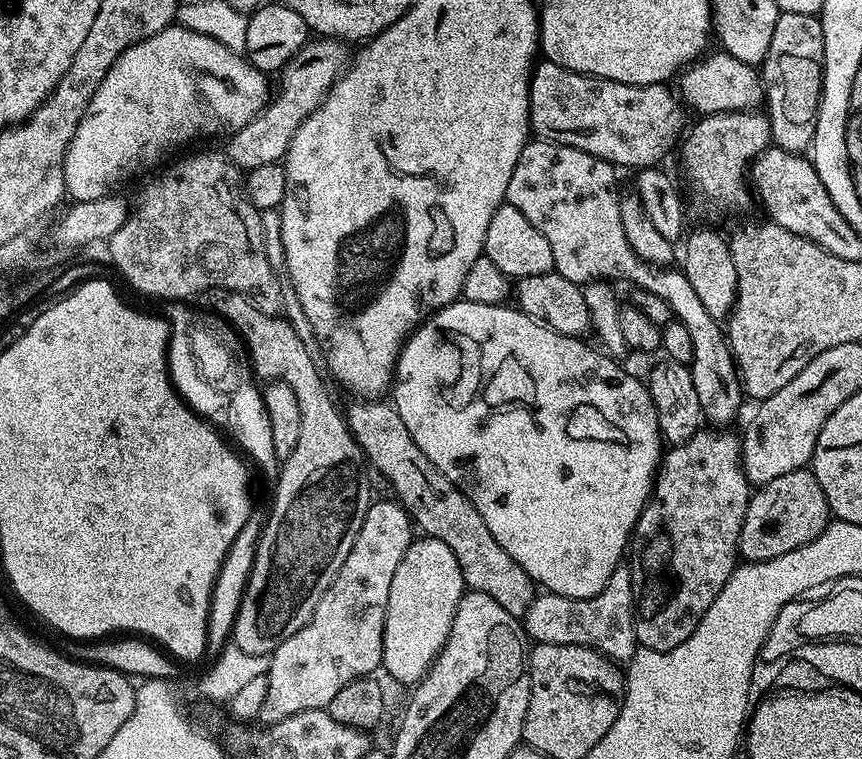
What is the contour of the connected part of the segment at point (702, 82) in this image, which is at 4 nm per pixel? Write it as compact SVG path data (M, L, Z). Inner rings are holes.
M716 50L705 54L695 64L688 65L679 73L678 95L689 109L696 114L709 116L715 112L746 112L757 107L765 99L766 89L761 73L746 62L738 62L728 52Z

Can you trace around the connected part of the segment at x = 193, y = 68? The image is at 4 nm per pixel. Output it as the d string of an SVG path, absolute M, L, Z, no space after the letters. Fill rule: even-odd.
M175 22L169 24L167 28L158 30L158 34L154 34L150 38L146 38L142 42L127 48L114 62L114 66L110 66L106 78L102 78L102 86L98 86L98 90L90 98L90 102L74 130L74 138L70 138L70 146L64 155L65 193L69 197L72 196L71 199L73 201L102 198L109 195L110 190L115 189L112 188L115 184L120 184L123 180L128 180L131 176L136 176L139 172L144 172L147 168L154 167L171 148L180 148L183 144L188 144L191 140L198 139L199 136L216 136L219 132L231 134L238 131L242 126L246 126L246 122L250 122L256 117L263 110L265 104L268 103L270 99L270 84L268 88L268 80L269 77L257 70L257 68L253 68L241 53L222 46L222 42L218 42L206 34L198 34L198 30L183 28L182 25Z

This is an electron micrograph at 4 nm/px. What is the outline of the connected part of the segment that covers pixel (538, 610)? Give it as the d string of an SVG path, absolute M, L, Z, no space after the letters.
M621 566L614 570L607 586L590 598L566 598L556 592L537 595L522 618L522 627L536 644L573 644L593 648L613 662L627 662L638 647L636 602L632 572Z

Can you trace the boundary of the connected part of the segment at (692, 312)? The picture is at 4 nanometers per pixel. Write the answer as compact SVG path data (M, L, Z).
M543 138L529 139L522 154L518 158L518 166L514 166L514 174L510 174L510 186L506 202L514 206L514 210L522 210L522 214L540 231L542 238L550 242L550 250L554 254L554 270L562 274L562 278L570 278L570 282L585 285L593 280L629 280L636 288L650 290L650 294L658 294L670 306L675 319L686 326L686 334L690 334L692 343L692 377L694 390L698 390L698 402L704 411L705 421L712 426L728 426L740 412L740 403L746 400L744 388L740 384L740 373L736 370L736 359L732 356L732 348L728 345L728 337L721 321L712 317L710 310L702 306L694 286L686 279L683 271L672 266L649 264L636 254L626 238L626 230L622 224L620 213L620 196L612 187L616 184L617 169L607 160L599 160L589 152L578 150L574 146L555 144L553 140Z

